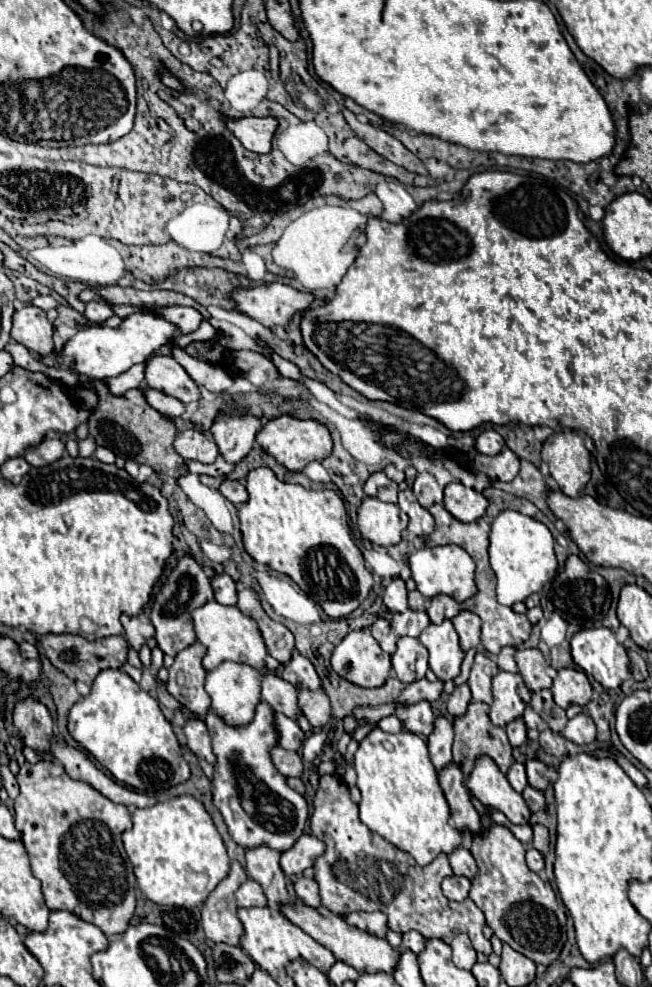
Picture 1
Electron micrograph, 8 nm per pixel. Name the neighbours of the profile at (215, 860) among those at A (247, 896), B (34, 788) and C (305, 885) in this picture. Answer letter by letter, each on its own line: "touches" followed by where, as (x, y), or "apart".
A: apart
B: touches (127, 853)
C: apart

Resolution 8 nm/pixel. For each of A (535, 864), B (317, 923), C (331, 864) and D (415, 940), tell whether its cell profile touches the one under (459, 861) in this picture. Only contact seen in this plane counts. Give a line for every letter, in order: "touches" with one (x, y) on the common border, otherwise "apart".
A: apart
B: apart
C: touches (450, 864)
D: apart

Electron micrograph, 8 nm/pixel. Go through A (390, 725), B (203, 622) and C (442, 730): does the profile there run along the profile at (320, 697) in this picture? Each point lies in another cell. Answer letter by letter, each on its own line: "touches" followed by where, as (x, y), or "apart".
A: apart
B: apart
C: apart

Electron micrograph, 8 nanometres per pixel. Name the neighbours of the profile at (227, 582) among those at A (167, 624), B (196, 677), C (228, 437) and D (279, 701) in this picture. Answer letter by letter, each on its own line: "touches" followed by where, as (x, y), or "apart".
A: touches (212, 589)
B: apart
C: apart
D: apart

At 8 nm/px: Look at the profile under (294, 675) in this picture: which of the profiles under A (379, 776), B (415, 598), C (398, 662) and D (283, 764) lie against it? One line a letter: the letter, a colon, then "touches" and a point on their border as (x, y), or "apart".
A: apart
B: apart
C: apart
D: apart

